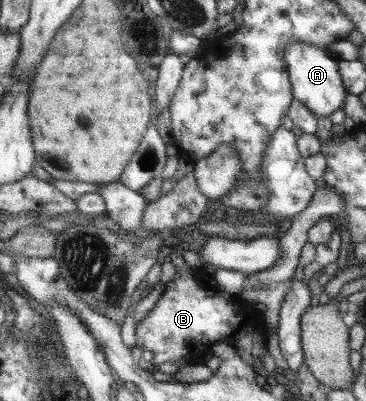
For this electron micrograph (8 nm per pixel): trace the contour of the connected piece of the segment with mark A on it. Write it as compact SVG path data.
M297 41L286 42L281 56L290 78L291 96L301 101L316 117L327 117L340 108L346 89L339 76L338 61L318 46Z

